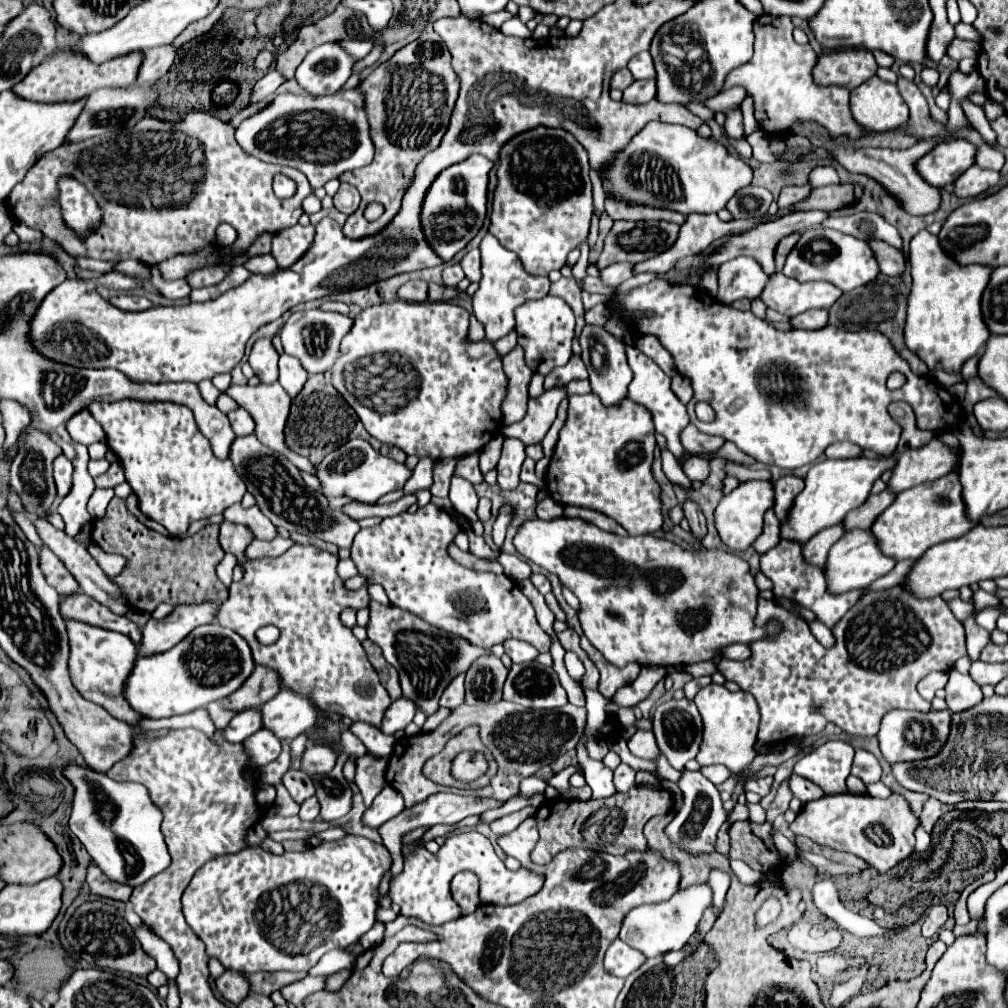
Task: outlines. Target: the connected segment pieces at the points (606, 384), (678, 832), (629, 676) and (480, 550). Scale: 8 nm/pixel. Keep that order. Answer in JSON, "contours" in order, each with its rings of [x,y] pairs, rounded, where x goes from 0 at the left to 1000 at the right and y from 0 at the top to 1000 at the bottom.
{"contours":[[[[580,322],[576,332],[574,332],[574,342],[576,342],[578,360],[582,362],[582,368],[584,368],[586,384],[596,394],[598,402],[610,402],[616,396],[620,396],[622,394],[622,382],[626,380],[628,370],[626,370],[626,366],[622,362],[618,338],[612,336],[610,332],[606,332],[604,328],[600,328],[600,324]]],[[[684,763],[676,765],[674,783],[678,785],[678,799],[670,807],[668,814],[660,820],[660,828],[664,830],[664,834],[672,842],[676,842],[682,848],[703,848],[703,846],[709,844],[709,834],[711,834],[713,820],[721,813],[721,807],[719,807],[717,797],[713,793],[713,785],[693,765],[684,765]]],[[[580,630],[576,632],[576,642],[582,646],[582,650],[586,652],[586,656],[588,656],[590,662],[594,664],[594,668],[596,668],[594,688],[596,688],[598,691],[602,691],[602,693],[606,693],[606,691],[612,688],[612,684],[628,678],[628,676],[632,674],[634,666],[636,666],[636,662],[634,662],[632,658],[630,658],[630,664],[612,664],[610,660],[602,658],[602,656],[598,654],[598,650],[594,650],[594,646],[582,636]]],[[[465,529],[465,547],[471,549],[473,553],[483,553],[483,555],[493,555],[497,551],[497,547],[489,547],[479,539],[479,533],[473,533],[469,529]]]]}

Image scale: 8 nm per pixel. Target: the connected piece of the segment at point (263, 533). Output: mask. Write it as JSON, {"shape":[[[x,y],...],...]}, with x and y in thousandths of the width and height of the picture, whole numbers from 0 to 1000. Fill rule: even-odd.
{"shape":[[[237,499],[233,503],[227,503],[223,509],[223,515],[225,517],[231,517],[231,519],[237,519],[237,521],[243,521],[251,527],[253,533],[257,535],[273,535],[275,533],[275,523],[257,507],[257,503],[249,503],[249,505],[241,505]]]}

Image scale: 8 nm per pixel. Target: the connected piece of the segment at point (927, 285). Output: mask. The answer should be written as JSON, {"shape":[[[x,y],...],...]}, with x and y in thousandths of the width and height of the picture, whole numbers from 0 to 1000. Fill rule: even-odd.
{"shape":[[[912,229],[904,237],[902,263],[906,281],[900,295],[900,320],[896,328],[898,342],[924,368],[934,366],[939,370],[951,370],[955,360],[967,354],[981,336],[981,328],[971,309],[971,297],[985,267],[967,263],[951,265],[945,257],[936,253],[930,235],[922,229]]]}

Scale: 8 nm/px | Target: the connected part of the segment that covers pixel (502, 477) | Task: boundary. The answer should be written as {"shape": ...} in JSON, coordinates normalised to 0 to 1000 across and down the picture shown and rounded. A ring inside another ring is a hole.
{"shape":[[[501,436],[497,457],[493,461],[493,477],[497,485],[509,487],[515,481],[515,467],[521,457],[521,441],[515,436]]]}

